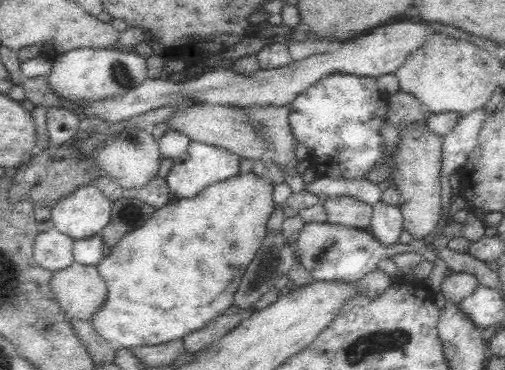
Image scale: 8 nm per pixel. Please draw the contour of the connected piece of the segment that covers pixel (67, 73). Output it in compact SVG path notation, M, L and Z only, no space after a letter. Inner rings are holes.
M77 48L51 58L51 70L45 77L50 90L61 99L75 103L94 104L96 101L122 96L147 79L146 59L136 53L118 49Z

